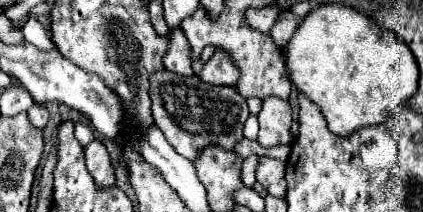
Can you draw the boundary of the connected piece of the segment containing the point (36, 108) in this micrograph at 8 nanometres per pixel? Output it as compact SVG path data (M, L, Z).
M34 104L30 110L28 110L28 118L30 118L30 122L34 124L34 126L38 126L38 128L44 128L46 126L46 122L48 122L48 110L42 106L42 104Z

